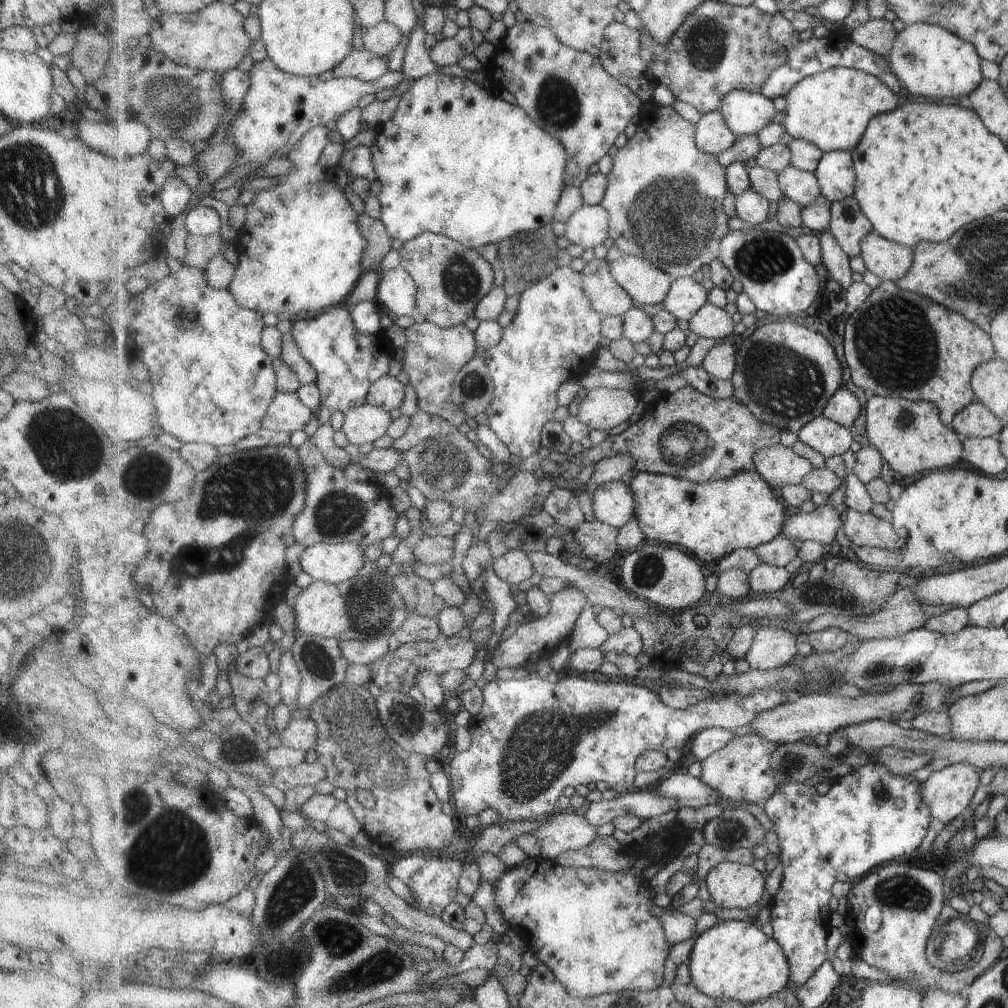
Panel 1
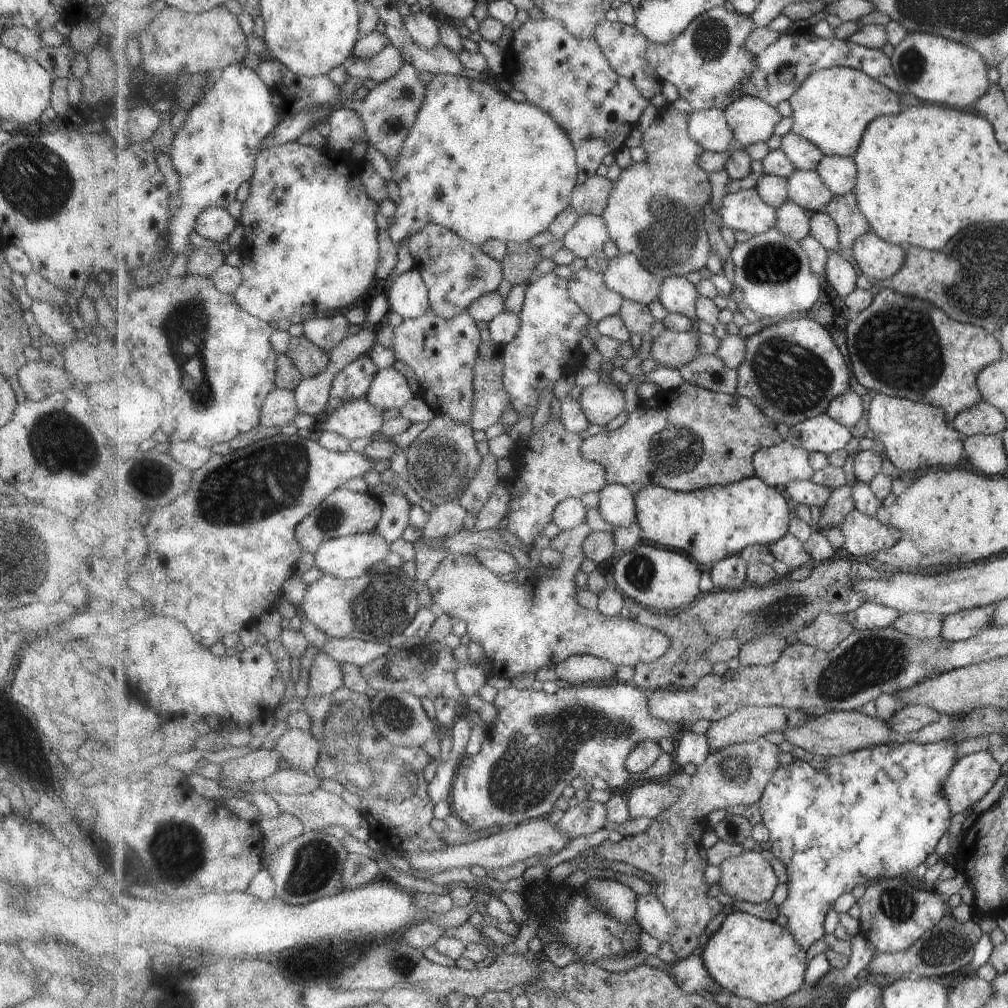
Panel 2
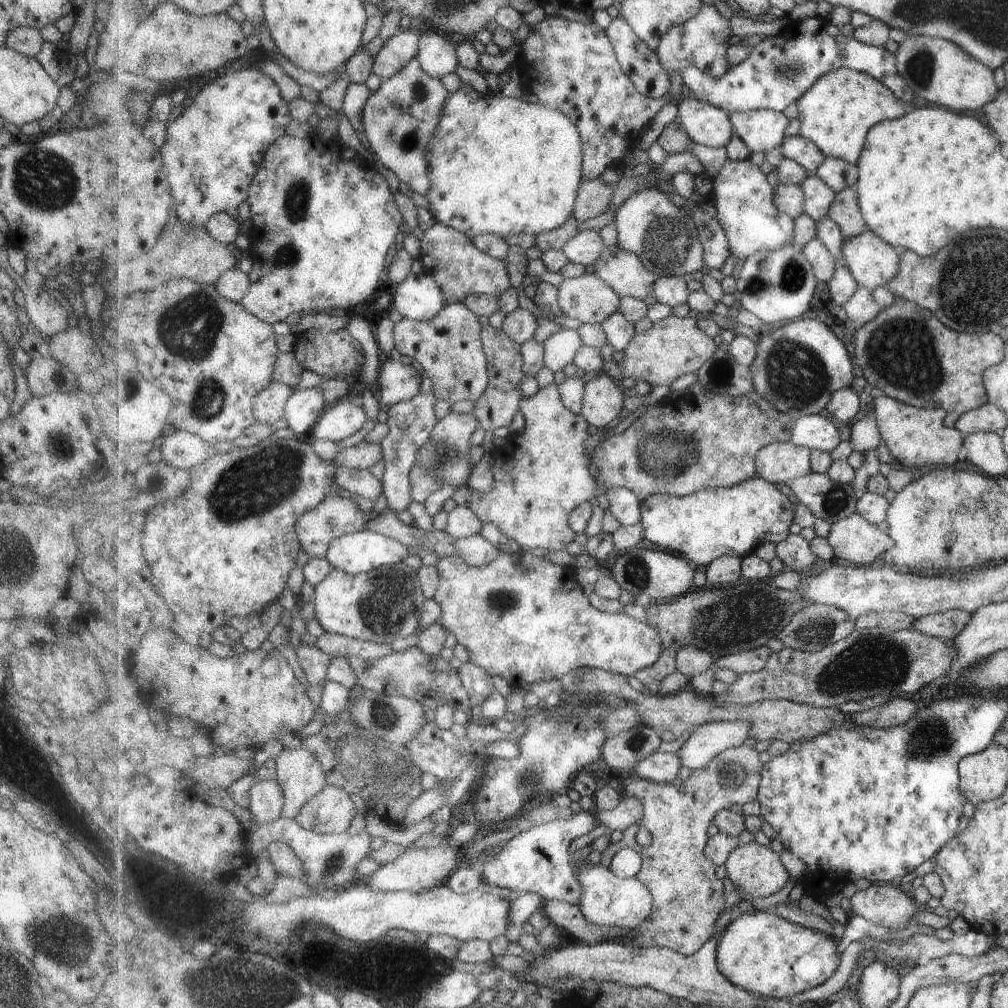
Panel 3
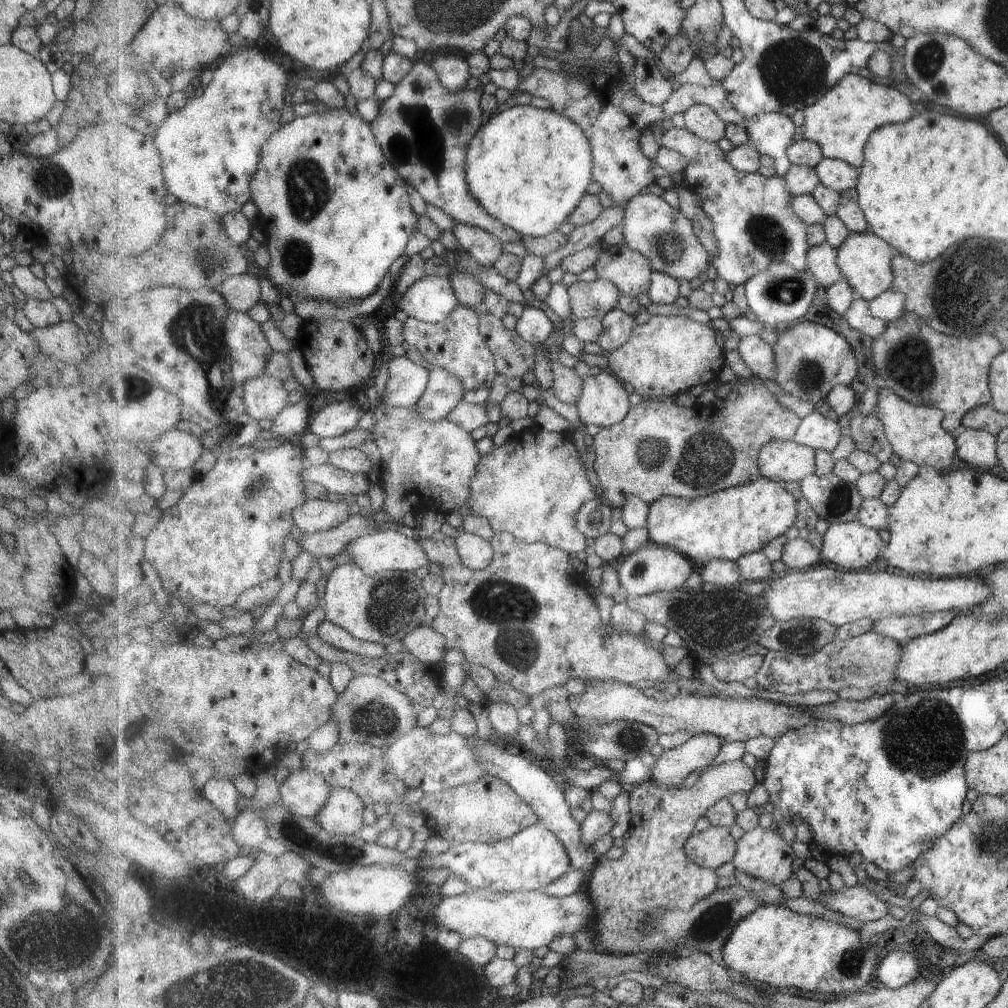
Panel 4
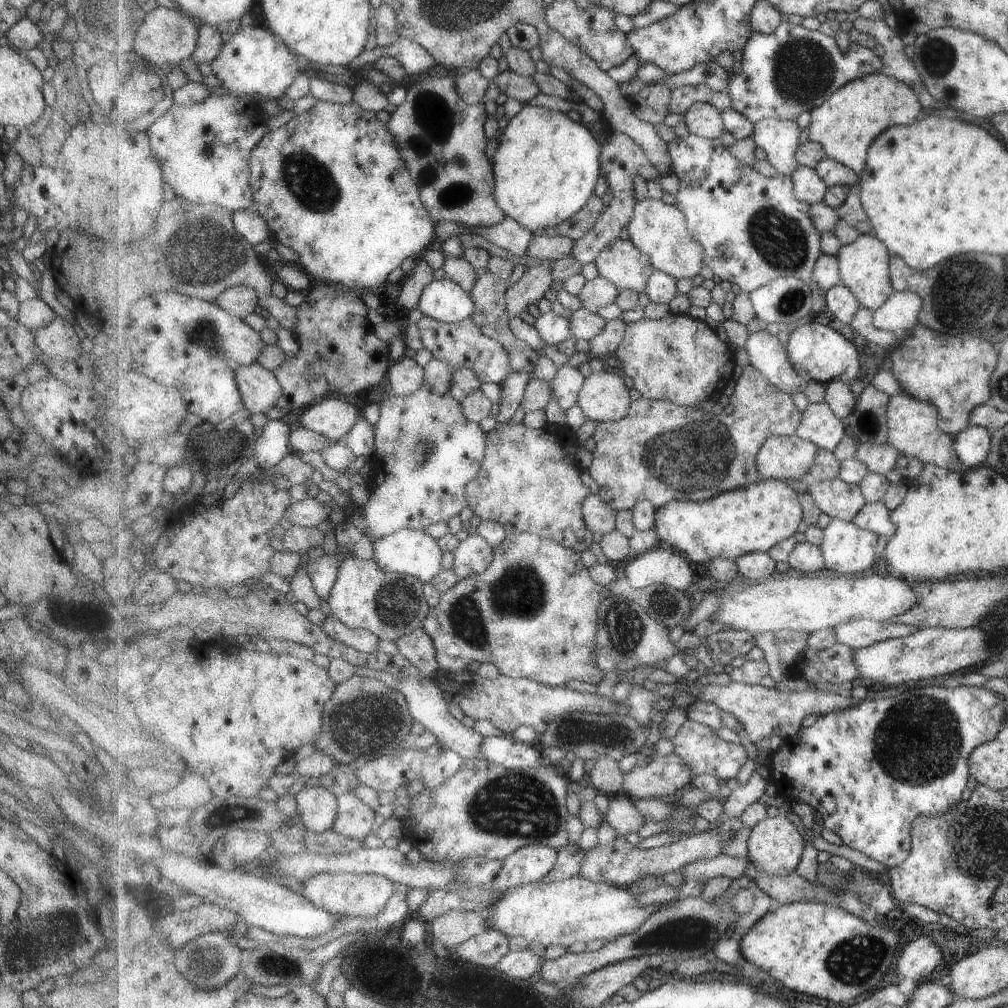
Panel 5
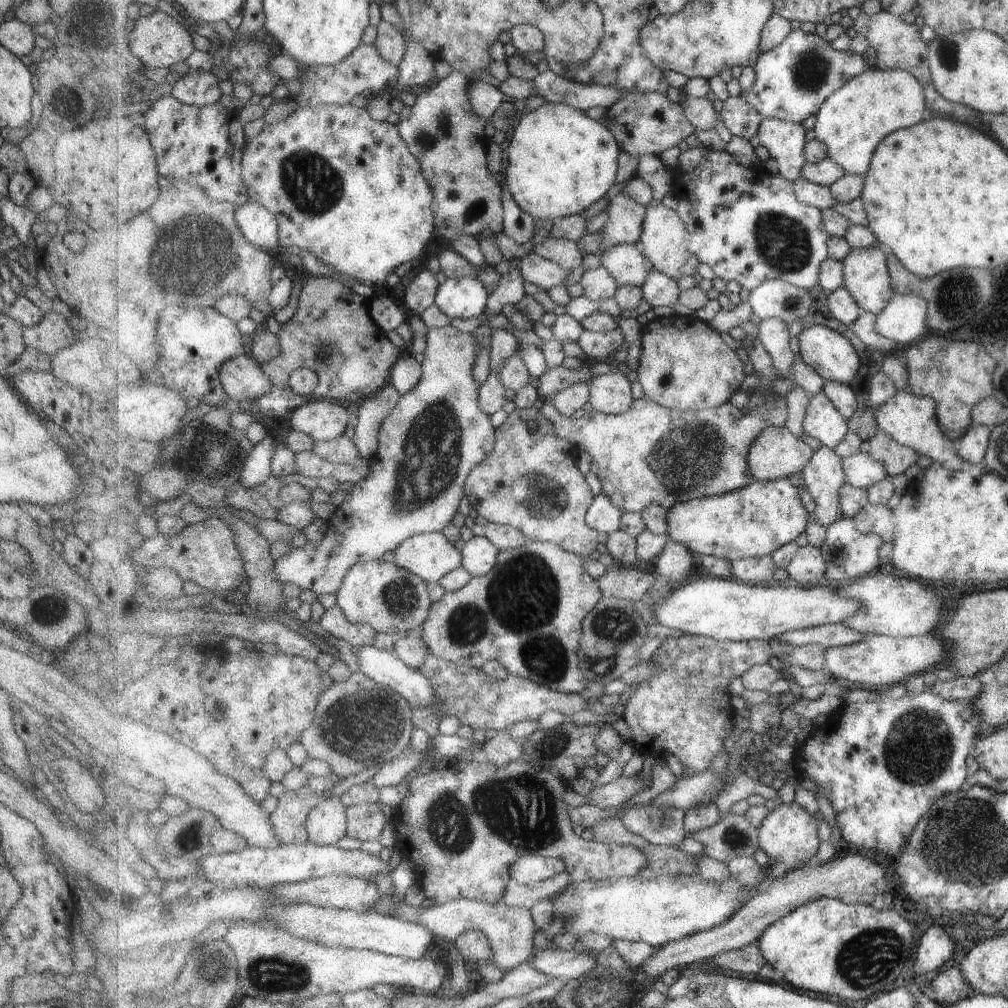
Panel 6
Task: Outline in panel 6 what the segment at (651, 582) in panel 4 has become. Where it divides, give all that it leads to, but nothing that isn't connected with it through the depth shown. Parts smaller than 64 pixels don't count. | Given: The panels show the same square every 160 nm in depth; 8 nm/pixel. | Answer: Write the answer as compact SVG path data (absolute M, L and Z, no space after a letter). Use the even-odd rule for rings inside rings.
M669 539L662 555L651 564L651 569L667 577L671 583L685 584L693 572L694 556L688 545Z

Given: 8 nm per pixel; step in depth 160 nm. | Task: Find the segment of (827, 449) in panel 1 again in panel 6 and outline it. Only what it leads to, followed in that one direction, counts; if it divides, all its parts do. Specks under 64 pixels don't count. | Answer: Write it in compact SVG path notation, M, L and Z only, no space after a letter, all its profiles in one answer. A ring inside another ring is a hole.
M824 391L811 398L804 420L804 432L819 440L821 446L829 448L835 448L846 439L849 432L847 418L835 408Z

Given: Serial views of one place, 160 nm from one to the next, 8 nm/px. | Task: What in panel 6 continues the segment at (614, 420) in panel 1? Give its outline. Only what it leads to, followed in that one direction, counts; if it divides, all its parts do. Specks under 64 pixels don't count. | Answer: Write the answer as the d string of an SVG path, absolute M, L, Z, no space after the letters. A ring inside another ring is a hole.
M618 372L591 378L590 404L593 410L608 415L625 414L634 403L631 381Z

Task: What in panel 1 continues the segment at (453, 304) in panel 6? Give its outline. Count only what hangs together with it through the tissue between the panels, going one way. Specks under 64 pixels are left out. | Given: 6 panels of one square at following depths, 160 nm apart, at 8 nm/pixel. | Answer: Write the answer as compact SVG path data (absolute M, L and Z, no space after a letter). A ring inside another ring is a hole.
M401 268L381 273L381 284L377 290L379 304L396 318L408 316L417 318L417 296L419 288L413 276Z

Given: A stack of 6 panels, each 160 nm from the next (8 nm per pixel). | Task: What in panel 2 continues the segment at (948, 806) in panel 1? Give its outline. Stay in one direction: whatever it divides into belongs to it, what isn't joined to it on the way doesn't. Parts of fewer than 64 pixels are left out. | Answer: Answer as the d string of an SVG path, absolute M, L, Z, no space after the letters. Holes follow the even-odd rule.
M980 751L969 754L959 760L957 766L951 770L951 776L947 778L945 797L951 802L953 815L962 813L963 810L975 806L983 796L995 786L995 782L1001 776L1001 764L991 756L989 751Z

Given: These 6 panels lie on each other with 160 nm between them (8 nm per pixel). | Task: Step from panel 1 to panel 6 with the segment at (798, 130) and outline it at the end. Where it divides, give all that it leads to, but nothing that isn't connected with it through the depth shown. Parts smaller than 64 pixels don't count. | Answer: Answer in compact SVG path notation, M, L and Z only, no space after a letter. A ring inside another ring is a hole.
M871 66L834 92L816 114L815 138L822 140L831 157L846 173L861 175L870 170L870 162L883 139L892 132L928 120L926 90L910 72L883 70Z

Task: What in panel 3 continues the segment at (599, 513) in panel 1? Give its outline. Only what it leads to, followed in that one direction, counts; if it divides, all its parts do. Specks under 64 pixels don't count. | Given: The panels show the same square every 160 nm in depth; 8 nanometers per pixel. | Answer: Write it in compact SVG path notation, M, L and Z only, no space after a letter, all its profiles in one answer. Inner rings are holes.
M613 488L605 493L610 510L623 526L635 526L641 523L642 501L627 488Z

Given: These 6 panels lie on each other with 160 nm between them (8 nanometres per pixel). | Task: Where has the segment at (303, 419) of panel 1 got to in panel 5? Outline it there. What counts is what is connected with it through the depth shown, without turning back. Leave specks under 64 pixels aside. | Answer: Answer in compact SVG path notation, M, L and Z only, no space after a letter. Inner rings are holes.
M259 362L239 367L236 380L246 408L253 414L269 412L284 395L285 388L277 373Z

